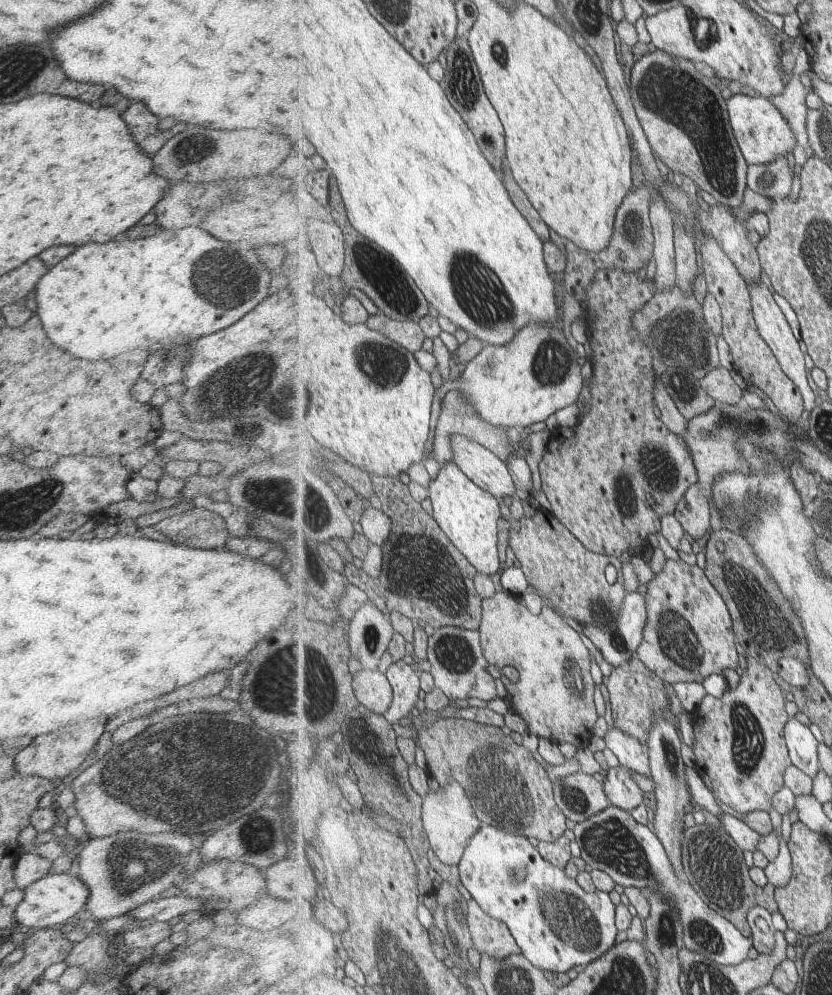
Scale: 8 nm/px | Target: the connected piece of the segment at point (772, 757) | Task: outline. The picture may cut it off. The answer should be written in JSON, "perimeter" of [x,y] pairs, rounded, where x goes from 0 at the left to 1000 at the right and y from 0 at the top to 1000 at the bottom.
{"perimeter":[[[912,662],[900,665],[885,691],[875,692],[867,701],[851,698],[833,718],[837,771],[858,802],[888,817],[927,814],[931,798],[945,789],[945,775],[953,766],[944,741],[946,726],[951,724],[944,710],[946,697],[934,687],[924,666]]]}

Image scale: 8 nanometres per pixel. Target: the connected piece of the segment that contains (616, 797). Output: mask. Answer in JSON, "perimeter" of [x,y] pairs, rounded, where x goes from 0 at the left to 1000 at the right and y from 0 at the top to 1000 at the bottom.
{"perimeter":[[[746,769],[728,773],[730,784],[726,786],[730,801],[738,811],[755,815],[763,814],[766,810],[773,808],[776,797],[770,794],[770,790],[761,784],[758,774]]]}

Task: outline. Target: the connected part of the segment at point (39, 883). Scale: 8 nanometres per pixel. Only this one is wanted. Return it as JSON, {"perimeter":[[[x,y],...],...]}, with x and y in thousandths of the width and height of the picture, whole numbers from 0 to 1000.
{"perimeter":[[[83,875],[75,878],[56,877],[28,893],[28,898],[28,904],[16,916],[16,923],[23,932],[35,936],[89,927],[96,923],[107,894],[88,875]]]}

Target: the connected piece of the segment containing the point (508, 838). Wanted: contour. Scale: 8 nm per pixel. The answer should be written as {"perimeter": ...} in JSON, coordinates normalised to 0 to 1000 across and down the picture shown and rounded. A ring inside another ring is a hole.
{"perimeter":[[[581,827],[564,845],[549,873],[552,884],[556,884],[578,913],[612,929],[627,959],[648,974],[679,978],[691,975],[691,971],[706,972],[738,951],[745,936],[734,901],[721,894],[719,897],[703,896],[691,882],[681,880],[681,876],[662,874],[638,842],[624,842],[624,838],[609,838],[599,830]],[[617,870],[633,870],[631,885],[623,888],[617,885]],[[645,907],[655,911],[641,911]]]}

